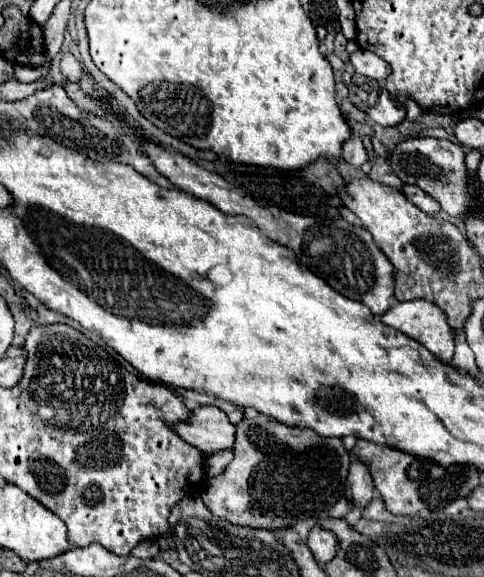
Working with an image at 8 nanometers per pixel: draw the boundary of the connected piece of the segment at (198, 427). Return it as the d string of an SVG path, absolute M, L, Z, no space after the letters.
M203 406L191 412L187 422L175 426L177 434L203 454L211 456L221 450L233 450L235 426L229 422L225 412L215 406Z

